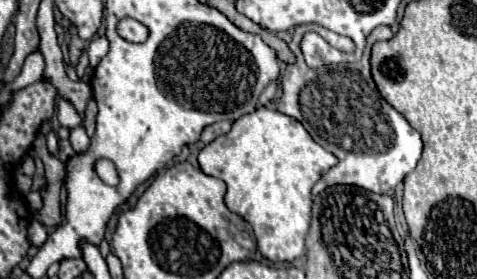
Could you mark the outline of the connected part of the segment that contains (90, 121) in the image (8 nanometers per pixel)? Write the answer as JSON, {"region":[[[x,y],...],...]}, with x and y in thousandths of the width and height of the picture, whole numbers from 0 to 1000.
{"region":[[[189,351],[184,358],[184,387],[180,387],[180,423],[176,423],[176,459],[184,473],[184,487],[197,487],[197,452],[201,452],[201,358]]]}

